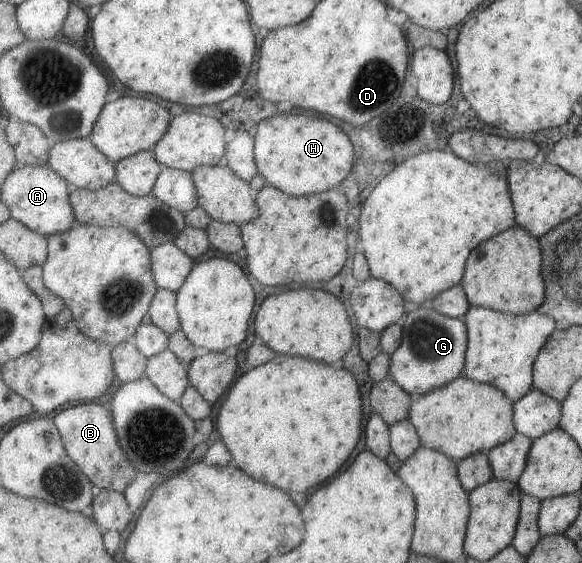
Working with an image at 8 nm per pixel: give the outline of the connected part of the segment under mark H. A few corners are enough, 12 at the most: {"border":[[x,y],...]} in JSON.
{"border":[[273,115],[255,160],[293,196],[337,189],[350,136],[328,119]]}

